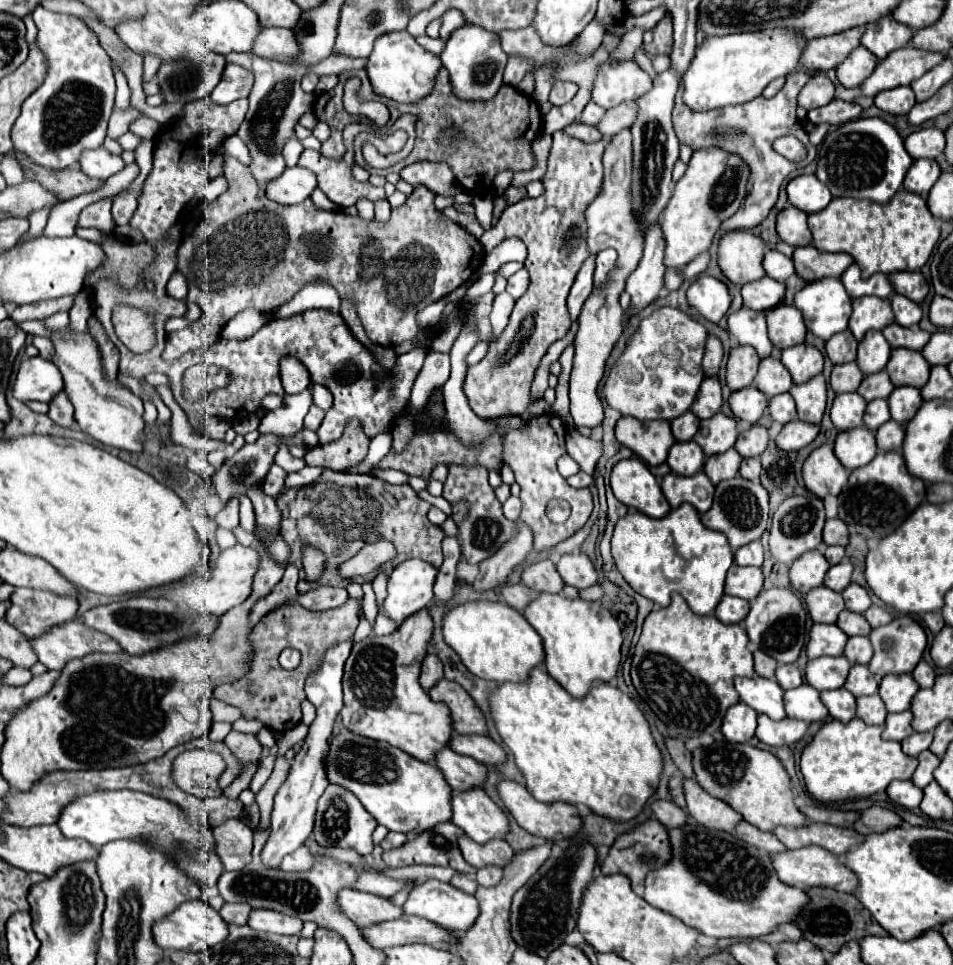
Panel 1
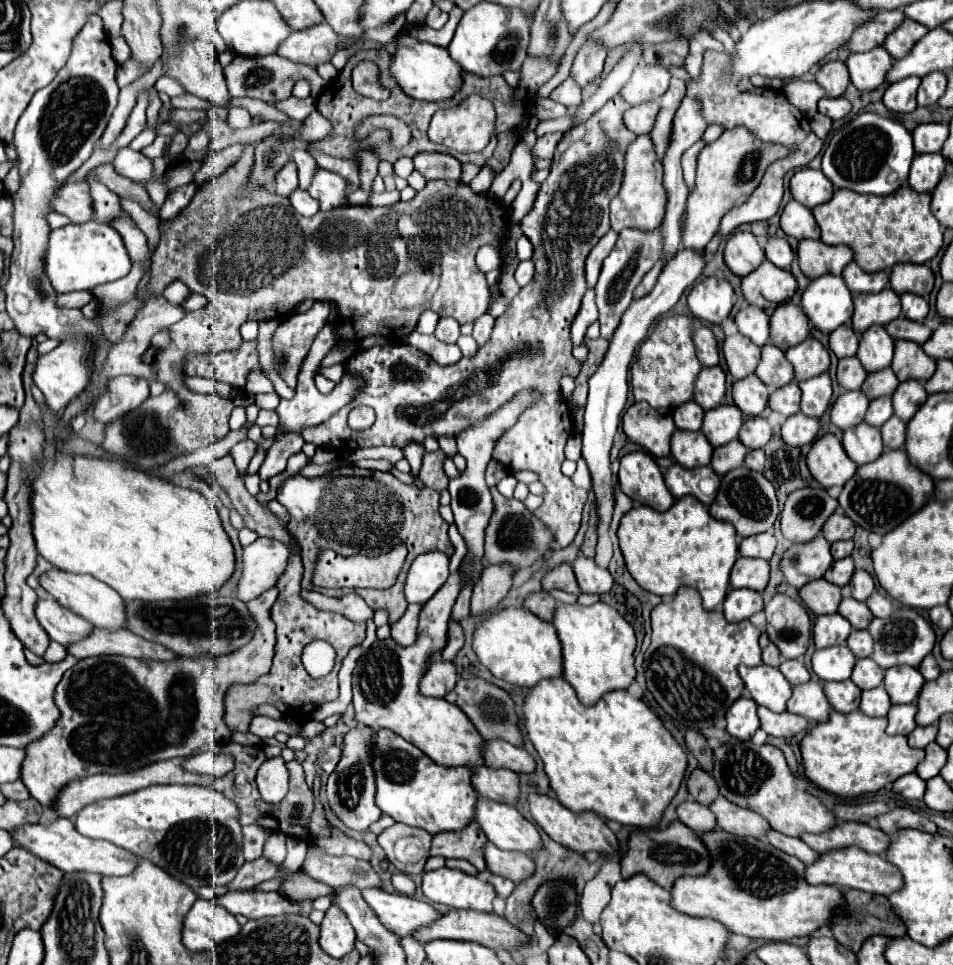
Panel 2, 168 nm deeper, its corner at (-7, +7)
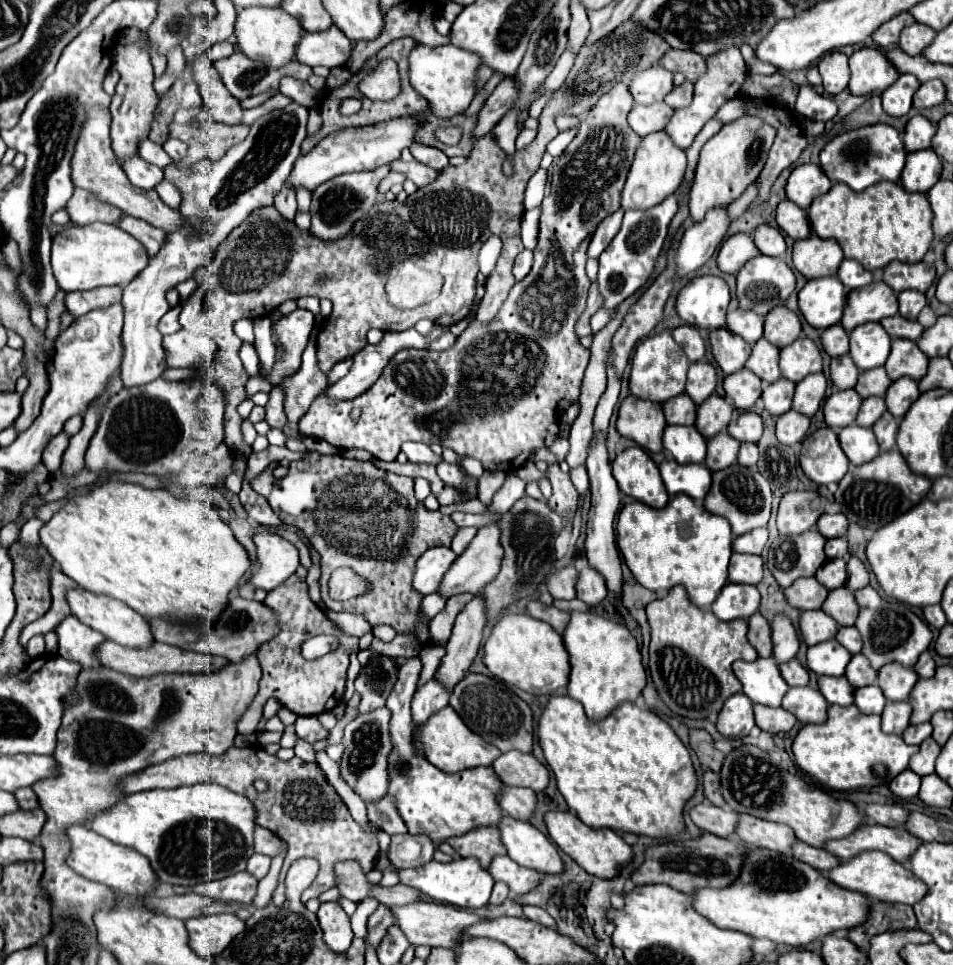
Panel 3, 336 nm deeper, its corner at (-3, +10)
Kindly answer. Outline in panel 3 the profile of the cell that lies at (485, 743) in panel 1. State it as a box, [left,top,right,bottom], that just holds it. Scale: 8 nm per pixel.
[492,750,550,792]

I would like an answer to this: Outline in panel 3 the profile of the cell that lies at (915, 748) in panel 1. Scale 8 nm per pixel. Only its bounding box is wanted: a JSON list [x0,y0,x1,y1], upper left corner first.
[902,722,932,744]

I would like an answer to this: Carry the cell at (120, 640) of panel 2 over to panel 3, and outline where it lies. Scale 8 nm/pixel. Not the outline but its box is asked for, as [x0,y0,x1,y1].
[96,640,228,676]

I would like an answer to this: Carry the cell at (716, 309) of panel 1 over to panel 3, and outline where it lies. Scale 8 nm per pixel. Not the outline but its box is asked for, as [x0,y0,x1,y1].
[676,276,730,328]

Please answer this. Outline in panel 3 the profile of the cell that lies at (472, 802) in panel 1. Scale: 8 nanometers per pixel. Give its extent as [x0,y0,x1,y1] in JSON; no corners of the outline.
[496,816,562,874]

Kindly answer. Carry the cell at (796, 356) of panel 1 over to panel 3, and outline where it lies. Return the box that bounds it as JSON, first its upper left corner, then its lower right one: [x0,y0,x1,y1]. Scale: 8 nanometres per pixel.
[780,336,822,382]

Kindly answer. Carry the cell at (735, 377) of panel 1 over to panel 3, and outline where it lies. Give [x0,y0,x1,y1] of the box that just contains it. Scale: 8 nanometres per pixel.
[710,328,752,374]

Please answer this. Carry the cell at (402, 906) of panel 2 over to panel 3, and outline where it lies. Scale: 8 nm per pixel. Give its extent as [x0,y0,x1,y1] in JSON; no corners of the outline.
[388,902,482,948]

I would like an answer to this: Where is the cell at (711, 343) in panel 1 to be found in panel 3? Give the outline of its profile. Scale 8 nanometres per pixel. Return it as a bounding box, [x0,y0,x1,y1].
[672,324,706,362]

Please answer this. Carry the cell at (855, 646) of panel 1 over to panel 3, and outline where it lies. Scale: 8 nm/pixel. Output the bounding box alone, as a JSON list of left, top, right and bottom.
[836,626,862,654]

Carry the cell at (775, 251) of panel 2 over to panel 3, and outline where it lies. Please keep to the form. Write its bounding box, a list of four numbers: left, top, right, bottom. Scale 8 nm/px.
[754,224,786,256]

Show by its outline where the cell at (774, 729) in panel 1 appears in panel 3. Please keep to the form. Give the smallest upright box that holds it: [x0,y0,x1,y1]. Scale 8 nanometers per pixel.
[754,704,796,734]

